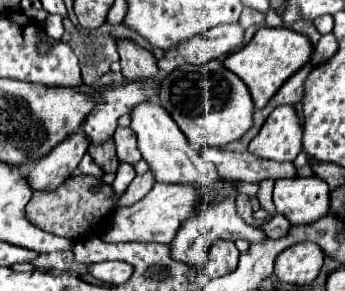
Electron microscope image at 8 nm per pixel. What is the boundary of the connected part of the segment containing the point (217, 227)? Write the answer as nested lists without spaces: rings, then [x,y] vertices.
[[[228,199],[224,203],[214,203],[214,205],[202,205],[198,209],[198,213],[194,217],[190,217],[188,221],[182,223],[178,235],[172,241],[172,257],[178,261],[184,261],[196,269],[202,269],[204,259],[206,259],[206,251],[208,247],[216,241],[216,239],[246,239],[248,243],[262,243],[264,239],[268,239],[264,235],[264,231],[246,225],[238,215],[236,215],[236,207],[234,207],[234,199]]]

